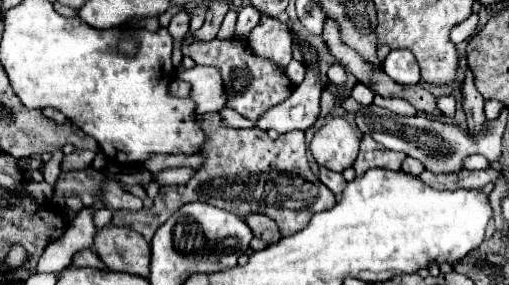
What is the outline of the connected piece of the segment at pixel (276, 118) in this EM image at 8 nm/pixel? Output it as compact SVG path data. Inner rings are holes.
M295 33L295 43L301 49L303 55L303 65L305 65L305 79L301 85L297 85L293 89L293 95L283 101L281 105L277 105L275 109L269 109L261 119L257 119L257 127L267 131L267 129L277 129L279 133L287 133L287 131L307 131L313 127L313 123L319 117L319 101L321 101L321 91L323 91L323 79L321 79L321 69L319 69L319 55L313 51L313 47L303 41L297 33Z

